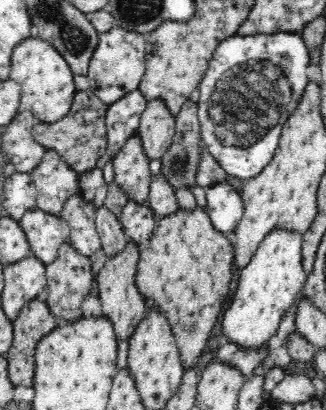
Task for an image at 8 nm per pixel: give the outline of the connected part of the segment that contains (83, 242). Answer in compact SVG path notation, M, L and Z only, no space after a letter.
M81 193L66 200L60 217L68 223L69 244L82 255L92 256L101 248L101 240L95 227L98 208L86 201Z

